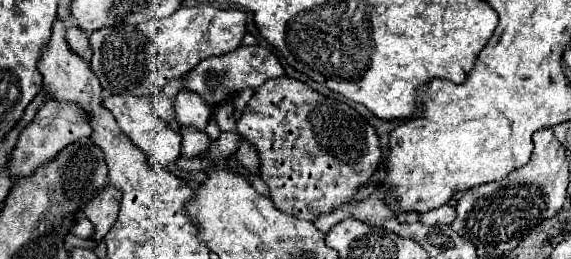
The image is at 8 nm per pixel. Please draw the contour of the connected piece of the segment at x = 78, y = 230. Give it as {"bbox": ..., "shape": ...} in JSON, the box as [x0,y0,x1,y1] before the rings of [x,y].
{"bbox":[69,212,93,240],"shape":[[[79,212],[79,218],[75,218],[75,224],[71,226],[71,230],[69,230],[71,234],[75,234],[75,236],[79,236],[79,238],[85,238],[85,240],[89,240],[91,238],[91,234],[93,234],[93,226],[91,226],[91,222],[85,218],[85,214],[83,212]]]}

